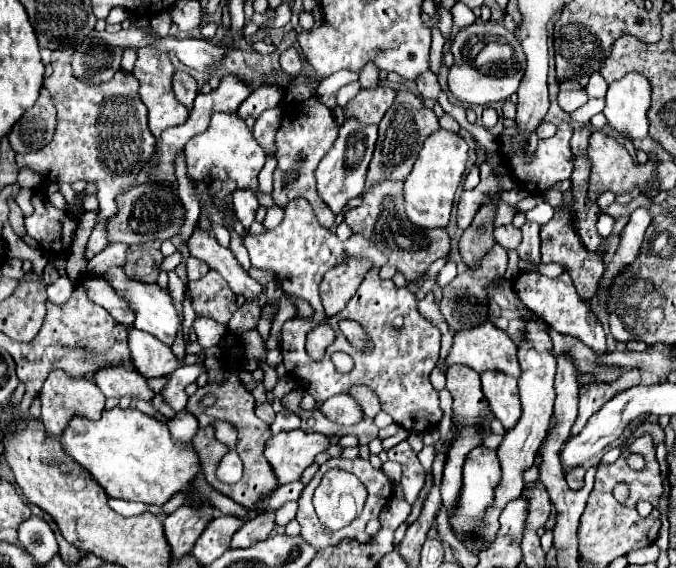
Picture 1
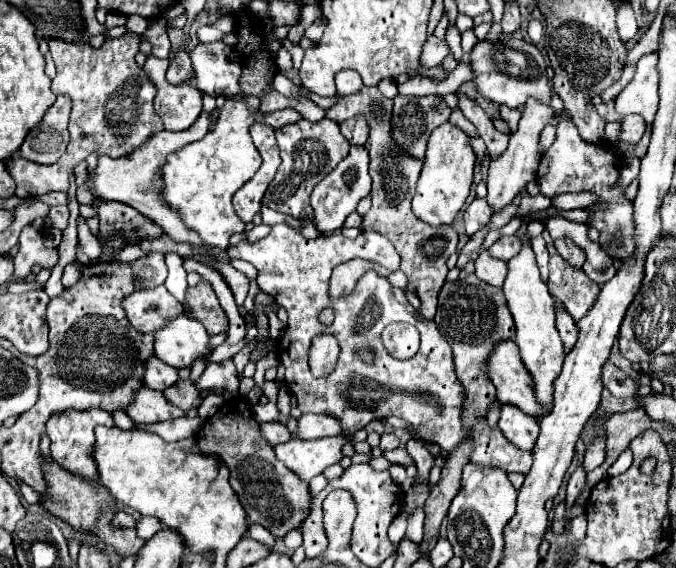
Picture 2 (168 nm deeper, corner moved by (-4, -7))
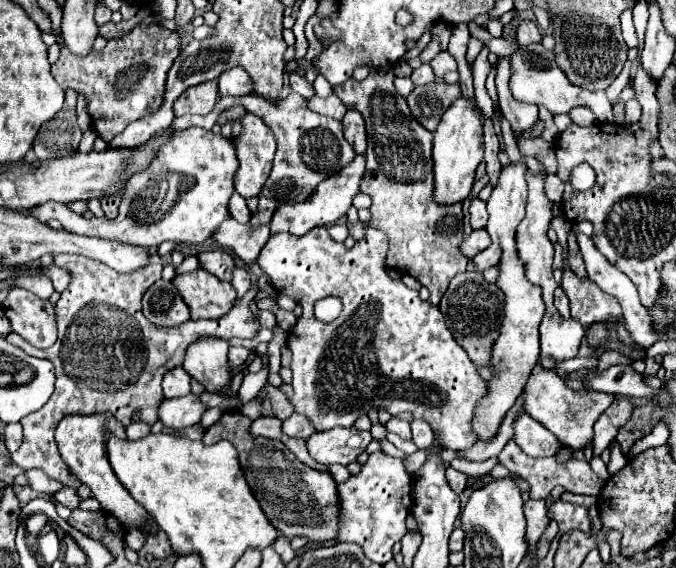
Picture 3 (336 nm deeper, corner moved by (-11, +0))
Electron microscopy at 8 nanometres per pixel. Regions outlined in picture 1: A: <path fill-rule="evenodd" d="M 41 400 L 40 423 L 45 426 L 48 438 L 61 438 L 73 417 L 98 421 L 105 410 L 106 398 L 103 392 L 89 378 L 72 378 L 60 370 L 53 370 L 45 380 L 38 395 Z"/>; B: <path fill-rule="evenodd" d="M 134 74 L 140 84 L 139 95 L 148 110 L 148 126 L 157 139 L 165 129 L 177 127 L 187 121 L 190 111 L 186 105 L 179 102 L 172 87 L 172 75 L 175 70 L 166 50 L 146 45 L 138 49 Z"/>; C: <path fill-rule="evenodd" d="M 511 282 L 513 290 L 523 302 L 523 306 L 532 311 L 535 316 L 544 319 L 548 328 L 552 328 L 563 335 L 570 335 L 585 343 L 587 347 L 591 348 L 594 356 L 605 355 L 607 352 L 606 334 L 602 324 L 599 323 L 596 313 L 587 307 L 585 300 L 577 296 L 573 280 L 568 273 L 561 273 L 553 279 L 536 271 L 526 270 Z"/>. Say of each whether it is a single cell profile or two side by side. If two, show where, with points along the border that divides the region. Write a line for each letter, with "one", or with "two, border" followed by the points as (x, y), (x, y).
A: one
B: one
C: one

